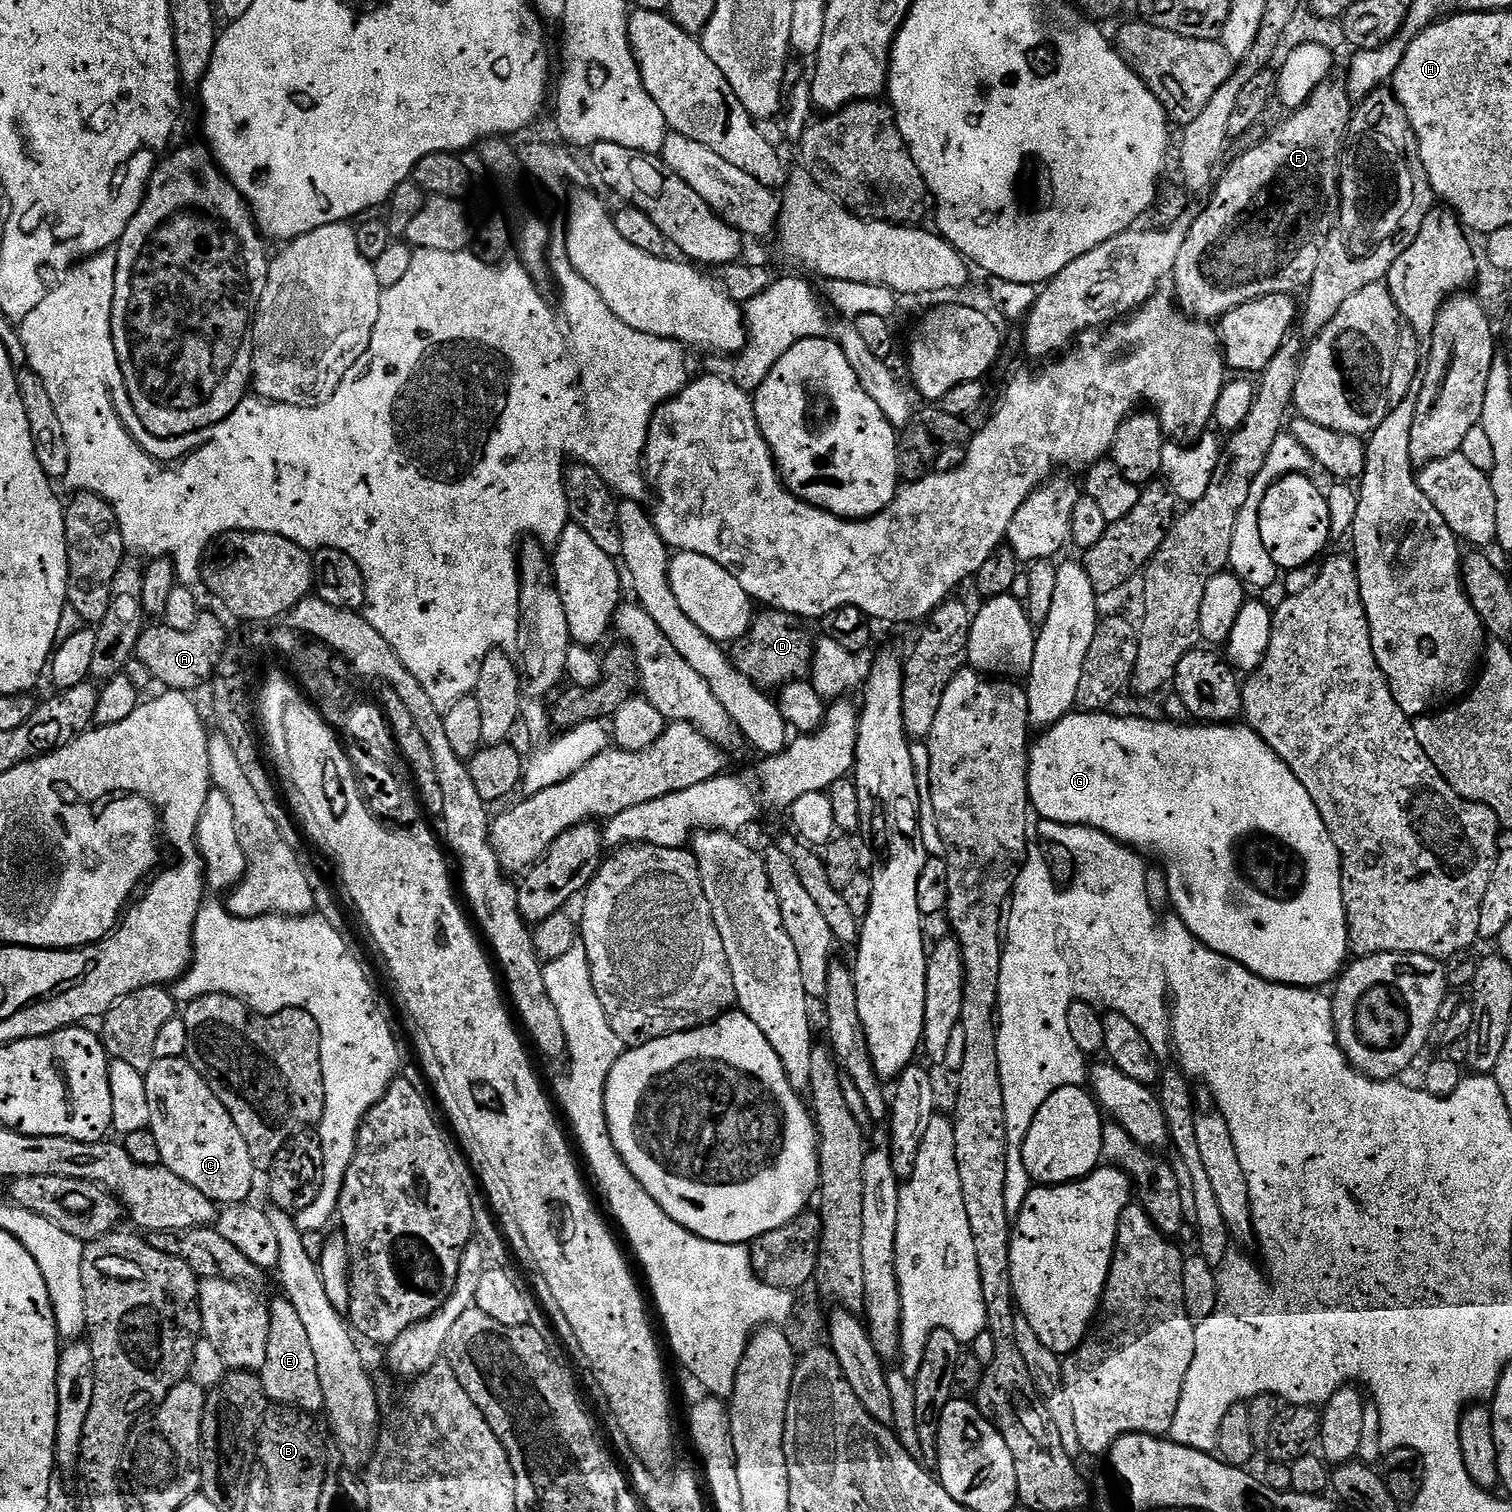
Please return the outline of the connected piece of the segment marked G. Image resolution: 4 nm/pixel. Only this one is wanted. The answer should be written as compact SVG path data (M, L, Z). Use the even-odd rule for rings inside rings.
M1073 711L1043 733L1040 741L1031 745L1028 753L1028 798L1035 815L1040 820L1059 824L1085 824L1097 828L1120 843L1134 846L1140 854L1149 852L1164 868L1169 880L1171 907L1180 921L1210 950L1238 962L1250 969L1255 976L1270 980L1274 984L1290 984L1297 988L1319 989L1320 984L1331 985L1343 973L1350 956L1348 947L1348 919L1342 898L1340 877L1340 855L1334 846L1314 798L1302 782L1286 766L1280 757L1255 730L1244 722L1206 724L1192 722L1171 724L1168 720L1143 720L1140 716L1108 716L1107 711Z

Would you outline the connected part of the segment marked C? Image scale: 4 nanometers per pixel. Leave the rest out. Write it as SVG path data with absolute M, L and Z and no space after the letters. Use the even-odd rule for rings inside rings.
M184 1056L178 1058L156 1059L148 1072L143 1073L146 1098L149 1100L150 1129L158 1142L161 1151L160 1164L169 1168L178 1178L190 1182L194 1190L202 1190L206 1198L216 1201L217 1205L242 1204L249 1199L252 1183L256 1180L258 1169L252 1163L252 1155L246 1146L246 1138L234 1126L234 1118L222 1106L222 1102L214 1094L214 1090L194 1070L194 1066Z

